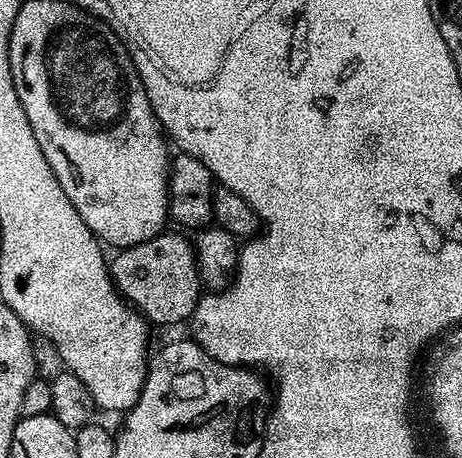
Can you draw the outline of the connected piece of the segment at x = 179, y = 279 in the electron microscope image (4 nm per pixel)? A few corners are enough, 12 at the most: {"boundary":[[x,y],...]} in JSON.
{"boundary":[[163,230],[109,261],[118,292],[151,325],[189,321],[194,246]]}

